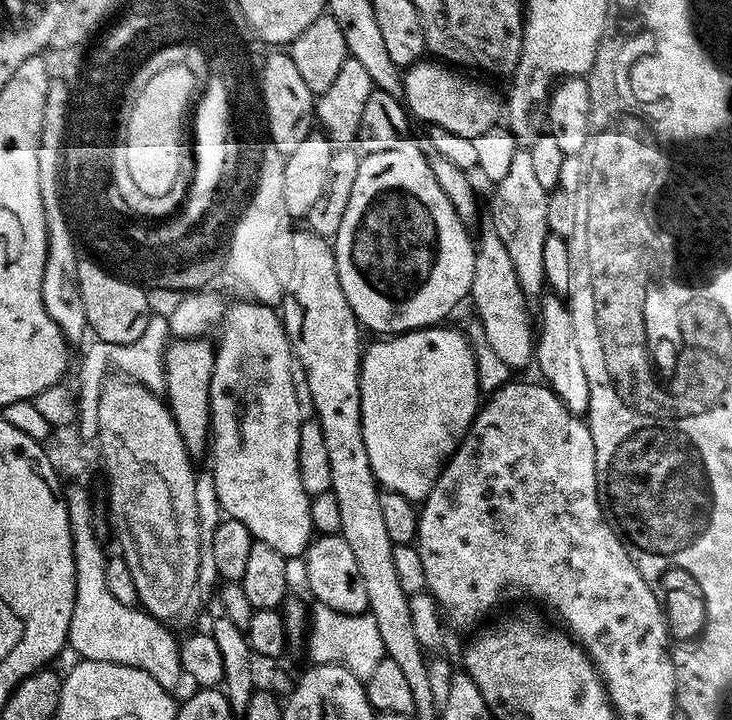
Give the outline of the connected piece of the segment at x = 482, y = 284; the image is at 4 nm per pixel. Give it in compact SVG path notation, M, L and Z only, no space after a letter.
M485 230L476 244L474 262L474 282L470 293L470 304L476 307L476 316L480 319L480 328L484 331L483 343L506 362L510 370L524 368L534 360L534 322L528 318L526 297L518 286L514 275L514 262L510 262L510 253L502 246L502 238L491 230Z

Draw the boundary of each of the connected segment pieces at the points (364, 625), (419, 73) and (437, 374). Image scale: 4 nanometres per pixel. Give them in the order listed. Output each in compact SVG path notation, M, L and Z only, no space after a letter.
M316 602L310 608L310 631L306 636L309 661L312 664L343 664L365 682L374 674L374 666L386 659L382 638L374 618L367 614L355 616L330 610L330 606Z
M417 62L407 65L404 77L404 94L403 103L406 105L409 113L413 117L416 116L420 120L425 120L425 125L433 128L441 128L442 130L450 130L454 134L462 134L462 138L470 138L475 140L477 136L483 134L486 130L497 127L499 118L502 116L502 104L496 101L496 96L484 84L479 84L476 80L471 80L471 75L461 74L459 71L453 70L451 67L445 66L440 62L431 62L432 64L424 64L425 62Z
M433 326L418 328L411 332L389 335L387 338L376 338L372 345L363 349L360 357L360 405L362 406L362 438L366 442L366 454L370 454L370 466L374 470L374 478L381 489L402 494L407 500L422 502L430 494L434 482L440 476L449 456L456 451L460 440L468 433L468 427L476 417L482 403L482 393L476 377L476 353L473 345L456 328Z

